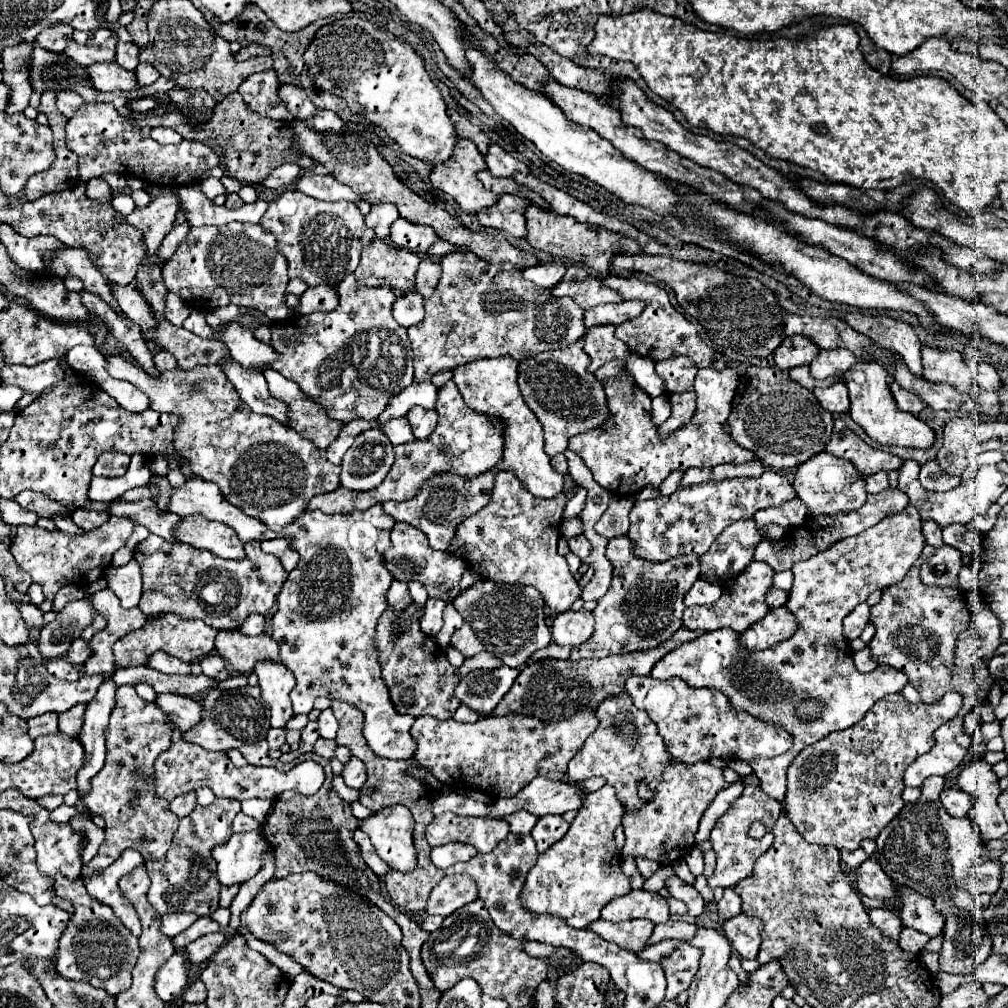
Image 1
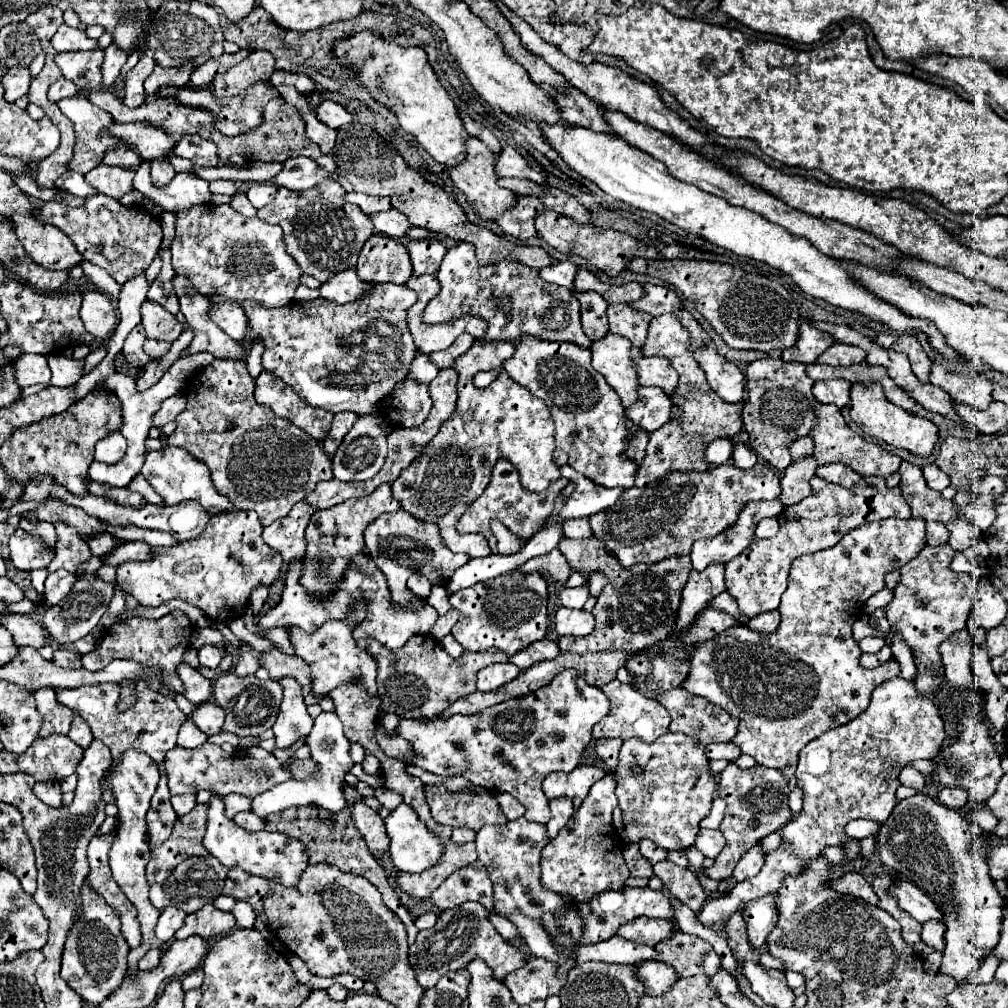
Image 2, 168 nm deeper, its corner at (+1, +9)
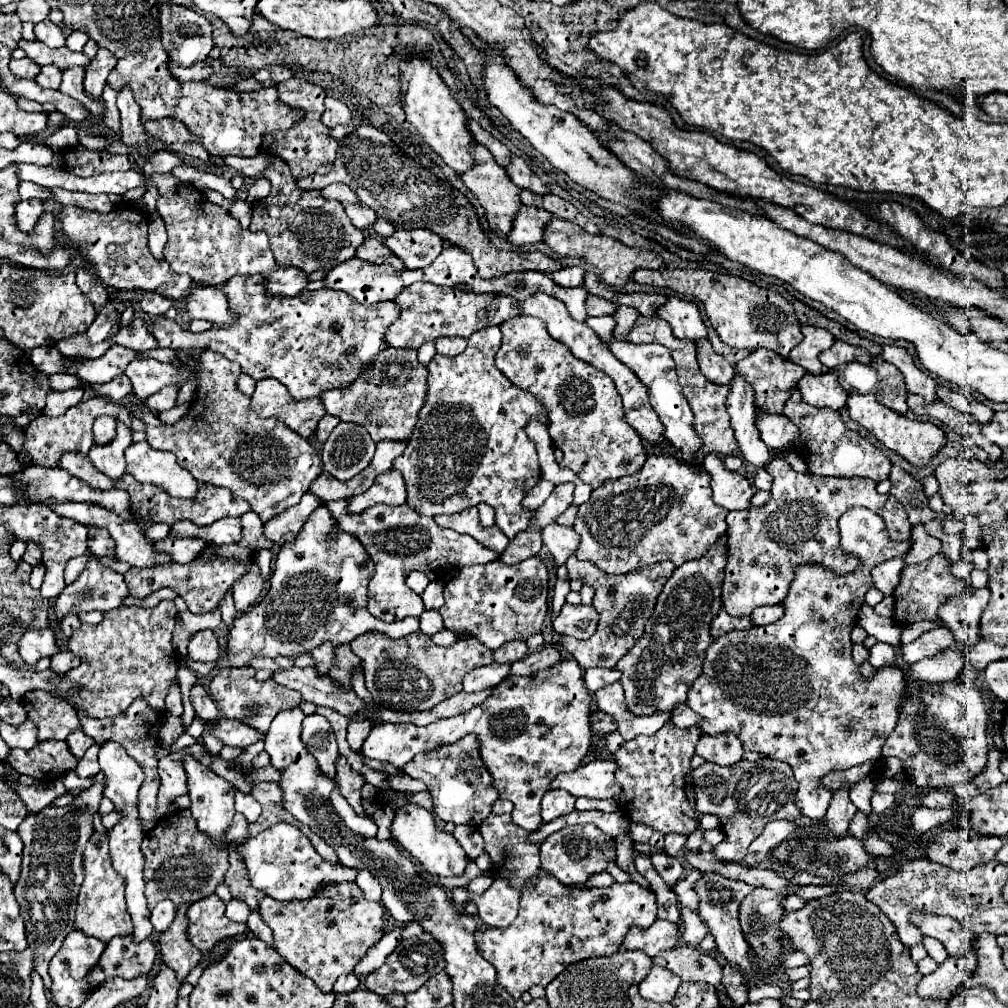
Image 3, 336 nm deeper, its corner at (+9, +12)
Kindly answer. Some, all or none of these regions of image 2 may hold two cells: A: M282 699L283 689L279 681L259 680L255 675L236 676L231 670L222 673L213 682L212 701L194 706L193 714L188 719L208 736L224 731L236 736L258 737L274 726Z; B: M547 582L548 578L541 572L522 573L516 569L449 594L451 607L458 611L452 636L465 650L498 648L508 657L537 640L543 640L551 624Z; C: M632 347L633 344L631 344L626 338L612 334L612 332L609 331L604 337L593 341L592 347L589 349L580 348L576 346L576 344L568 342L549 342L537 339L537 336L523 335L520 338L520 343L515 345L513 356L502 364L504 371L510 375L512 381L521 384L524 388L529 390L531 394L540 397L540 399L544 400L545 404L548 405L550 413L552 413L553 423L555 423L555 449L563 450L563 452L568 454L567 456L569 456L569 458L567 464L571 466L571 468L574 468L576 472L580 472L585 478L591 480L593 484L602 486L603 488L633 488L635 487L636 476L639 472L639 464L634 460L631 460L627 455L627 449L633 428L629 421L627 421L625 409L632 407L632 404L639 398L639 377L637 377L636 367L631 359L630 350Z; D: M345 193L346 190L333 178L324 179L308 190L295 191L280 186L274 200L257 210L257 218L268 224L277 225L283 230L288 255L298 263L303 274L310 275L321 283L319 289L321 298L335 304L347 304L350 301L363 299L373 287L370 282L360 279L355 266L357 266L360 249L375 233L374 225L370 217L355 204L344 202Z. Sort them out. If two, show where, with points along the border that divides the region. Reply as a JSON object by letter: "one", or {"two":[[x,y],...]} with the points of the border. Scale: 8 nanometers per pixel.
{"A":{"two":[[211,701],[224,711],[223,730]]},"B":"one","C":{"two":[[589,348],[591,365],[618,394],[620,402],[625,408]]},"D":{"two":[[355,267],[348,267],[335,273],[321,283]]}}

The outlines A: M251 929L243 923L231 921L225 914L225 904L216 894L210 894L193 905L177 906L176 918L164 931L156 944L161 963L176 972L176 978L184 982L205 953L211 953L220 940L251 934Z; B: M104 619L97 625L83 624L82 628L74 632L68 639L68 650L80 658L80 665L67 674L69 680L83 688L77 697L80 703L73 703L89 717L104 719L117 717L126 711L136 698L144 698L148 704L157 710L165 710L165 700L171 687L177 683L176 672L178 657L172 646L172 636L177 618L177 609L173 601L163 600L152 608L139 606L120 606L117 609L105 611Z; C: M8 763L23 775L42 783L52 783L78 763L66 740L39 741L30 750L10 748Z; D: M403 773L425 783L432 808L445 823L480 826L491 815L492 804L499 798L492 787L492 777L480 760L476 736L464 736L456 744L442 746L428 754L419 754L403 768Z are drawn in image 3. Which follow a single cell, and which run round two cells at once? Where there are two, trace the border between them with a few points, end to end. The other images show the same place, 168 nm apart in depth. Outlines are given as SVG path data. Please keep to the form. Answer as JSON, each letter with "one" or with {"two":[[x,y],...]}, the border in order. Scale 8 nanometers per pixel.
{"A":{"two":[[189,906],[185,913],[187,921],[186,935],[204,953]]},"B":"one","C":"one","D":"one"}

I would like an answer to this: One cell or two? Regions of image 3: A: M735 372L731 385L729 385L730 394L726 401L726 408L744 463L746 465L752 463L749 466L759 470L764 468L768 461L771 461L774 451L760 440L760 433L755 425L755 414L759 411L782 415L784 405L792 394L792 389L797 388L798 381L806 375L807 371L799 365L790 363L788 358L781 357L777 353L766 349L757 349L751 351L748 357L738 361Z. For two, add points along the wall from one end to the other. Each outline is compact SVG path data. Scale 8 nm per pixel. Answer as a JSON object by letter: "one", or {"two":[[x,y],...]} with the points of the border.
{"A":{"two":[[736,373],[751,388],[754,396],[754,406],[758,410]]}}

